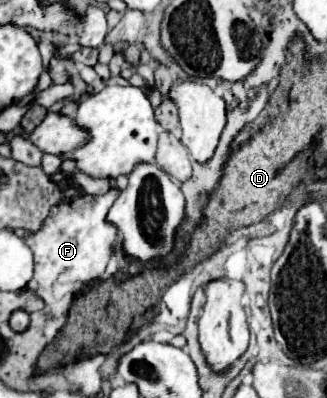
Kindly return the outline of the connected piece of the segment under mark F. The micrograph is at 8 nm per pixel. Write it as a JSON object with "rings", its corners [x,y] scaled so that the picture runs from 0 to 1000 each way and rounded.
{"rings":[[[336,475],[324,490],[251,490],[226,505],[190,505],[153,525],[153,540],[135,550],[135,565],[80,595],[80,616],[104,636],[104,696],[86,721],[104,726],[104,741],[122,746],[147,776],[153,802],[208,791],[220,756],[281,711],[294,711],[336,646],[343,606],[355,601],[355,570],[324,555],[324,535],[361,495],[355,475]]]}

